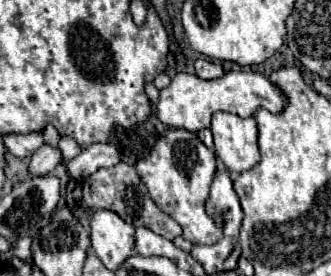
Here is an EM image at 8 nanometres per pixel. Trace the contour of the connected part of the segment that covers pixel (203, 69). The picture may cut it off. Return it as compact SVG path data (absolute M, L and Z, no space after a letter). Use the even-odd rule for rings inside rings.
M196 59L194 69L196 69L196 75L200 75L202 79L218 79L220 75L224 75L222 63L208 61L208 59Z

